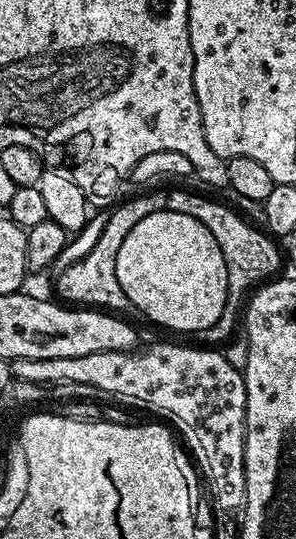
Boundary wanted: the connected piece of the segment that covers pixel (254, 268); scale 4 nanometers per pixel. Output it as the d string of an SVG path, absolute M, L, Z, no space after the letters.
M208 197L208 226L206 229L210 229L210 237L218 241L218 249L222 249L222 257L226 261L228 296L226 305L222 309L222 317L218 317L218 321L207 327L202 333L202 339L205 339L203 342L208 345L220 345L233 338L232 330L235 327L237 330L238 320L242 315L242 304L246 296L257 285L271 280L279 272L276 270L280 267L280 251L276 248L277 240L261 230L259 226L258 228L251 227L238 212L228 208L227 202L220 201L216 207L212 207L215 200L215 198Z

